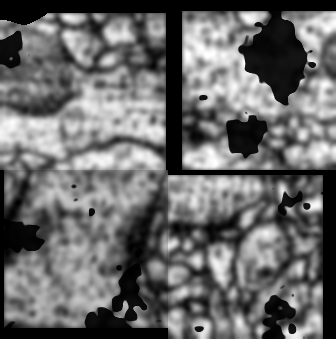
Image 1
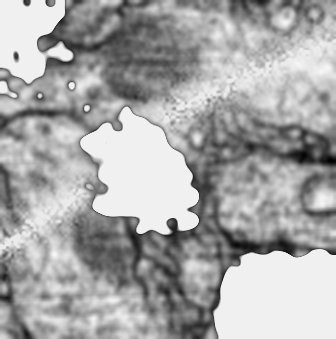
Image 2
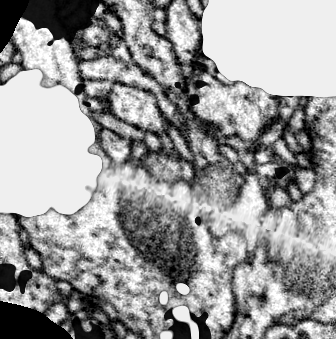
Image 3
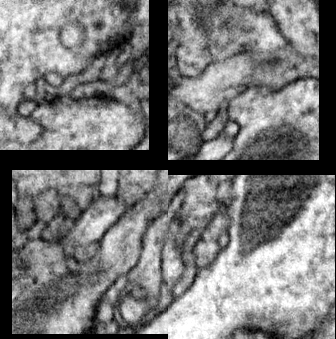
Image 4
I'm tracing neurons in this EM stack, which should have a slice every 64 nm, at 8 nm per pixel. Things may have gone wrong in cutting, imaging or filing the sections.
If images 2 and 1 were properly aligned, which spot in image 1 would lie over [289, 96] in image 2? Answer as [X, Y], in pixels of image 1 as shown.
[216, 81]

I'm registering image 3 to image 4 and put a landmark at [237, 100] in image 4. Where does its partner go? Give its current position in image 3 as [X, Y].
[242, 247]

